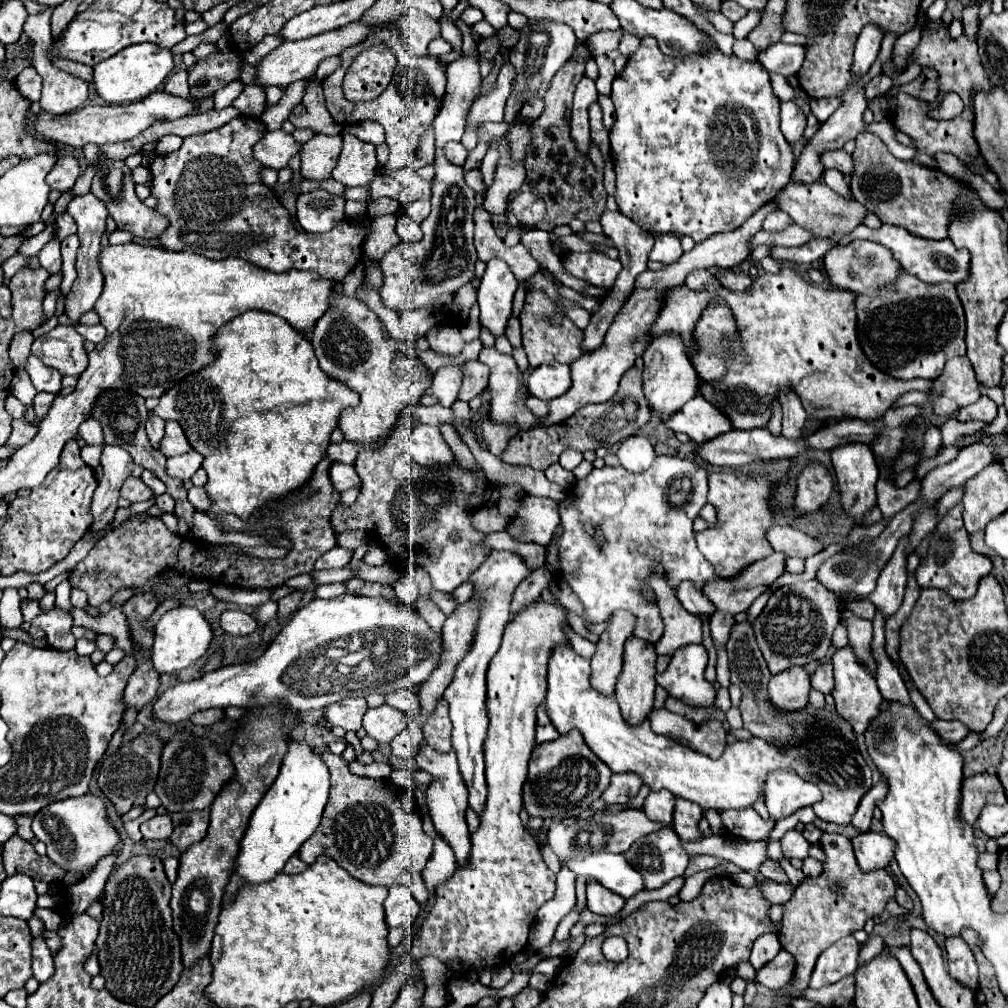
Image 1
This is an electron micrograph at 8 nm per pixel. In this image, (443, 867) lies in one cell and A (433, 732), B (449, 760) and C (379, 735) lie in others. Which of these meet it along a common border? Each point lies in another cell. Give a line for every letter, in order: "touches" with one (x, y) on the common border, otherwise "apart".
A: apart
B: touches (449, 847)
C: apart

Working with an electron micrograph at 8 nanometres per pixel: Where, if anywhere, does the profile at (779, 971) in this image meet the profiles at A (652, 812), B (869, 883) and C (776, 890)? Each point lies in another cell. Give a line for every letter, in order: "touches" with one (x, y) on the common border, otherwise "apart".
A: apart
B: touches (795, 966)
C: apart

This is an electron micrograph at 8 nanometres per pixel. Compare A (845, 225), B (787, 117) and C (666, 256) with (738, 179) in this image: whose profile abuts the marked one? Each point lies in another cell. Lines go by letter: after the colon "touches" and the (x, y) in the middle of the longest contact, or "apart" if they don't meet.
A: touches (780, 189)
B: touches (780, 126)
C: touches (668, 233)

